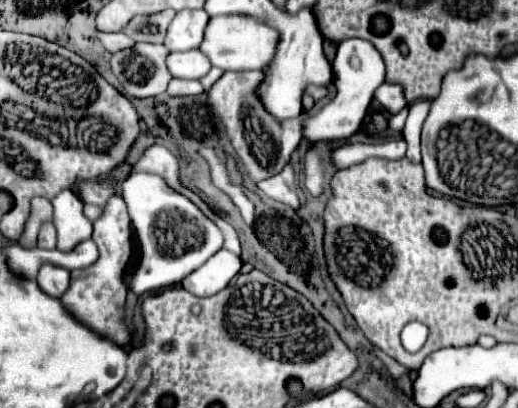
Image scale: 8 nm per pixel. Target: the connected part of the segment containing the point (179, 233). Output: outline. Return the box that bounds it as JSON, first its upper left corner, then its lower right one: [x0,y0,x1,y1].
[123,175,223,295]

